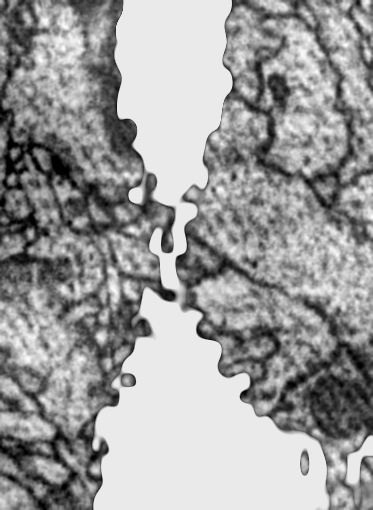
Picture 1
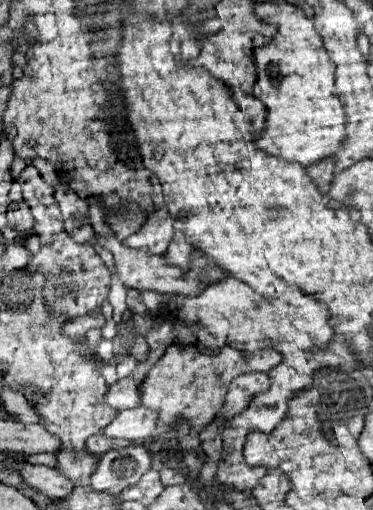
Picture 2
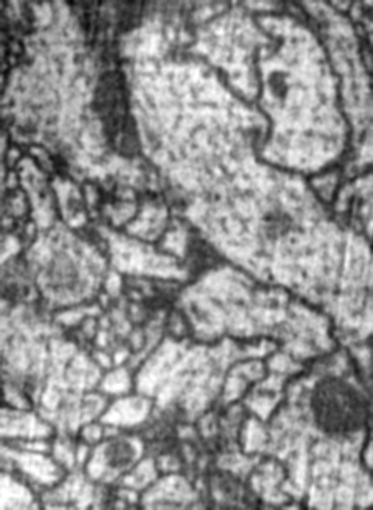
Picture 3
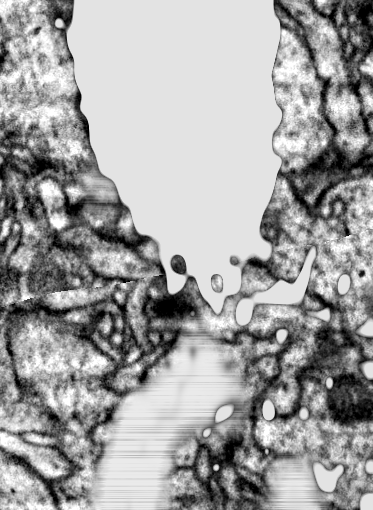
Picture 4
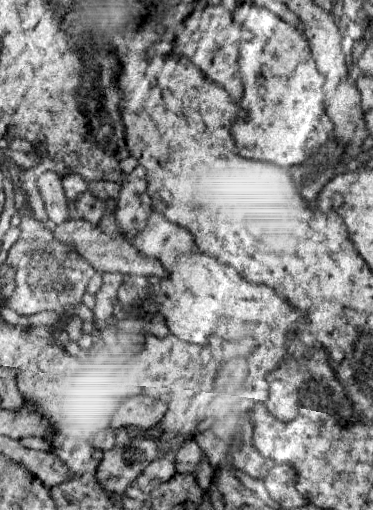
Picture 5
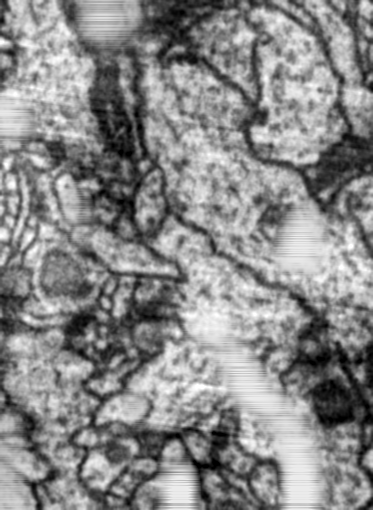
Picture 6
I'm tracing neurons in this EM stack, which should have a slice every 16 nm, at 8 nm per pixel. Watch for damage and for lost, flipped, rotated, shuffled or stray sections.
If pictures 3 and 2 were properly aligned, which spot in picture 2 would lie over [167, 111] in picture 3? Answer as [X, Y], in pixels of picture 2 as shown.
[171, 123]

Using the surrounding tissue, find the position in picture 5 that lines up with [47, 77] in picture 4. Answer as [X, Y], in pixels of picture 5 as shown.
[46, 71]

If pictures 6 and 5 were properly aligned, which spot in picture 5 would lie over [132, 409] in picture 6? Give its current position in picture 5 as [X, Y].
[148, 411]

